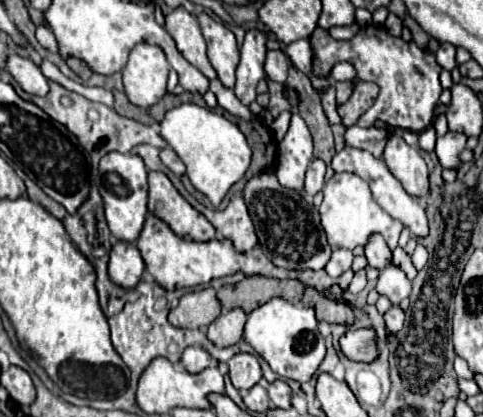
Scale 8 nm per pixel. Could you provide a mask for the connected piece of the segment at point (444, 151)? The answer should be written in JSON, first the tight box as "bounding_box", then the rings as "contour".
{"bounding_box":[435,131,467,169],"contour":[[[449,131],[443,137],[437,137],[435,153],[443,169],[461,169],[459,153],[465,149],[465,141],[467,141],[467,135],[453,133],[453,131]]]}

